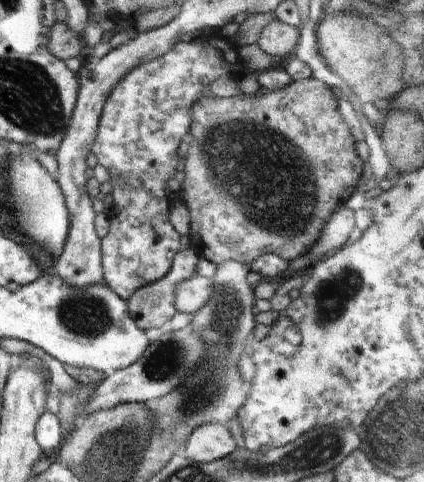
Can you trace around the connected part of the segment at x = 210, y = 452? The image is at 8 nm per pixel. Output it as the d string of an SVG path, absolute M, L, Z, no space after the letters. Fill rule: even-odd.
M208 422L196 428L186 446L188 456L197 463L209 463L221 459L236 448L238 447L228 431L228 426L220 426L216 422Z

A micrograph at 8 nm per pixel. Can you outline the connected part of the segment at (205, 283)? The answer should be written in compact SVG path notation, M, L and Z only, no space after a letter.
M196 274L181 281L177 286L175 307L181 313L194 314L215 294L215 280Z

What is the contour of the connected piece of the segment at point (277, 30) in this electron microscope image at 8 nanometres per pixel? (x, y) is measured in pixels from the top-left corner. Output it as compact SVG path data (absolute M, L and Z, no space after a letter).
M274 19L263 28L257 45L277 61L288 56L296 48L299 29Z

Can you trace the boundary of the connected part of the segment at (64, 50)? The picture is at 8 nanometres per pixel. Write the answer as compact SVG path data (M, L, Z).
M54 23L49 34L49 51L59 59L76 58L82 56L85 44L82 40L82 34L73 31L67 27L66 23Z

